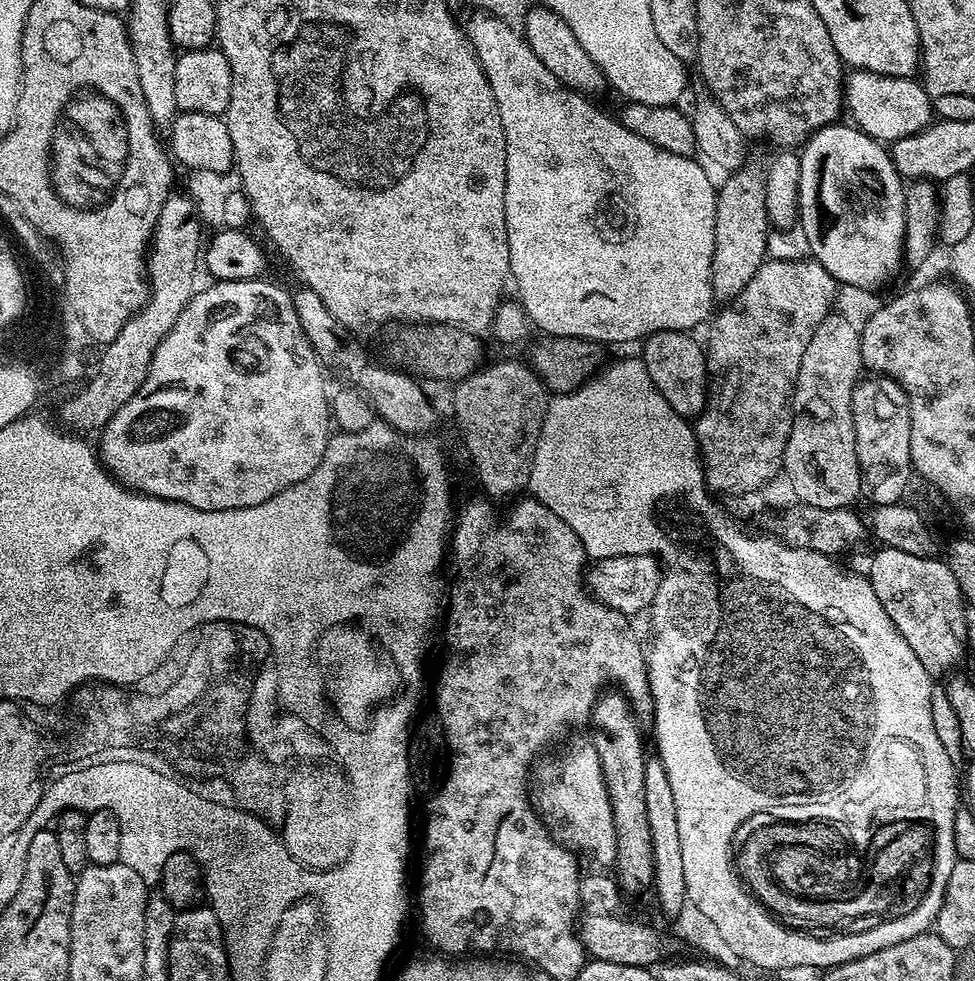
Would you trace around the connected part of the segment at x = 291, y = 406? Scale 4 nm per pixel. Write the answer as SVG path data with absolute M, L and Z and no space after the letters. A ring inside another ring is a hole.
M268 278L254 280L216 280L209 288L201 287L192 297L192 301L178 314L178 322L162 338L154 358L150 362L150 370L138 386L138 390L110 418L110 422L104 425L99 433L98 455L100 463L124 485L133 492L144 492L148 496L157 496L163 500L177 500L186 506L194 506L198 510L234 510L246 506L258 506L258 502L266 502L274 498L284 488L294 486L310 474L322 462L322 454L328 445L330 435L330 392L324 389L325 369L320 359L316 357L316 351L310 346L302 326L298 322L298 314L292 305L291 295L283 292L276 284L271 284ZM236 352L252 359L253 368L243 368L235 360Z

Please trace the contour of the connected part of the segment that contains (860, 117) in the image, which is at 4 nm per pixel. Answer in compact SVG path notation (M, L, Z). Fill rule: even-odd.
M853 69L845 75L844 101L851 121L868 136L886 144L921 132L934 118L932 102L921 81L907 76Z

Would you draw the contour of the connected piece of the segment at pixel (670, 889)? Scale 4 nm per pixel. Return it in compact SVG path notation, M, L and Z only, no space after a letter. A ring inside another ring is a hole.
M658 756L645 759L643 770L643 792L646 798L647 821L650 825L651 846L654 854L655 876L653 893L661 910L670 919L677 919L679 912L688 897L686 890L685 870L683 869L682 846L678 833L678 814L675 809L674 794L670 787L670 778Z

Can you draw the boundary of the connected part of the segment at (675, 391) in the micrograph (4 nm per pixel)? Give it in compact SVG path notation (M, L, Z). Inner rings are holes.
M662 330L644 337L642 341L642 347L644 347L642 359L654 386L666 398L666 402L670 402L672 409L679 416L685 418L699 417L700 413L704 411L704 405L708 402L708 357L706 348L701 341L699 344L692 336L695 335L691 331Z

